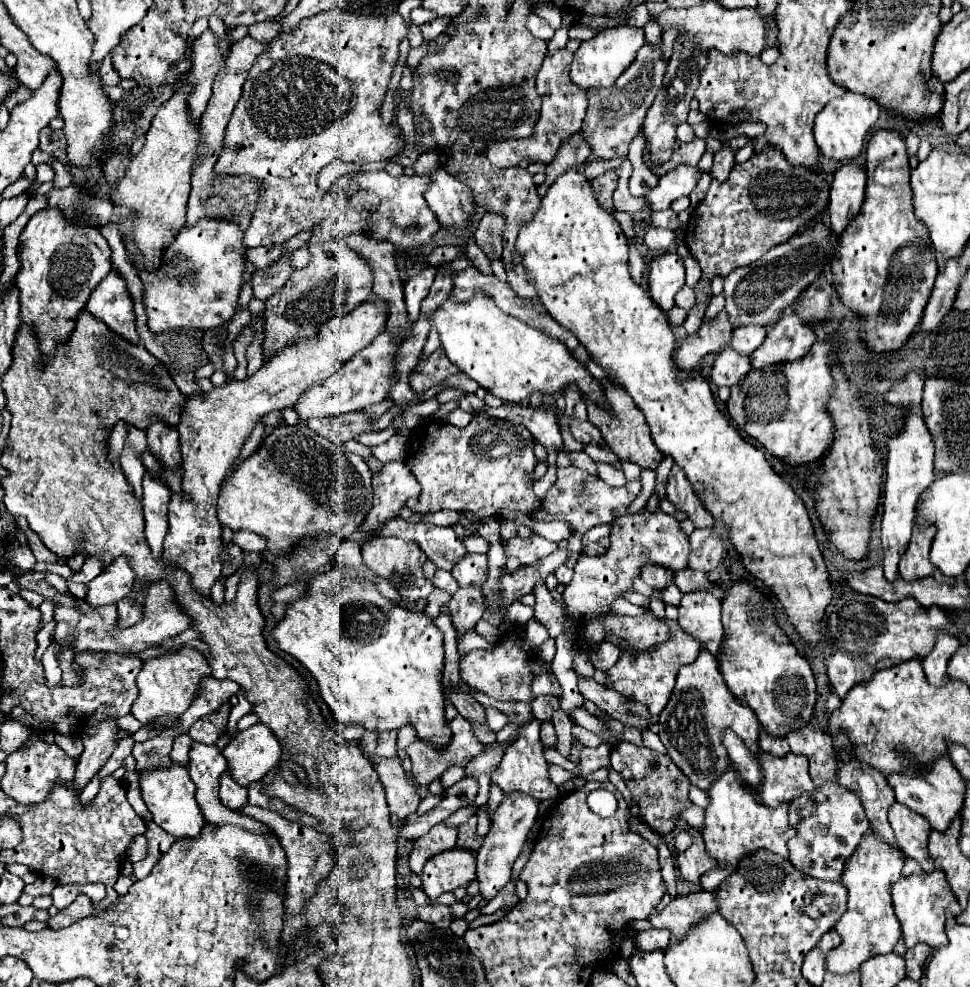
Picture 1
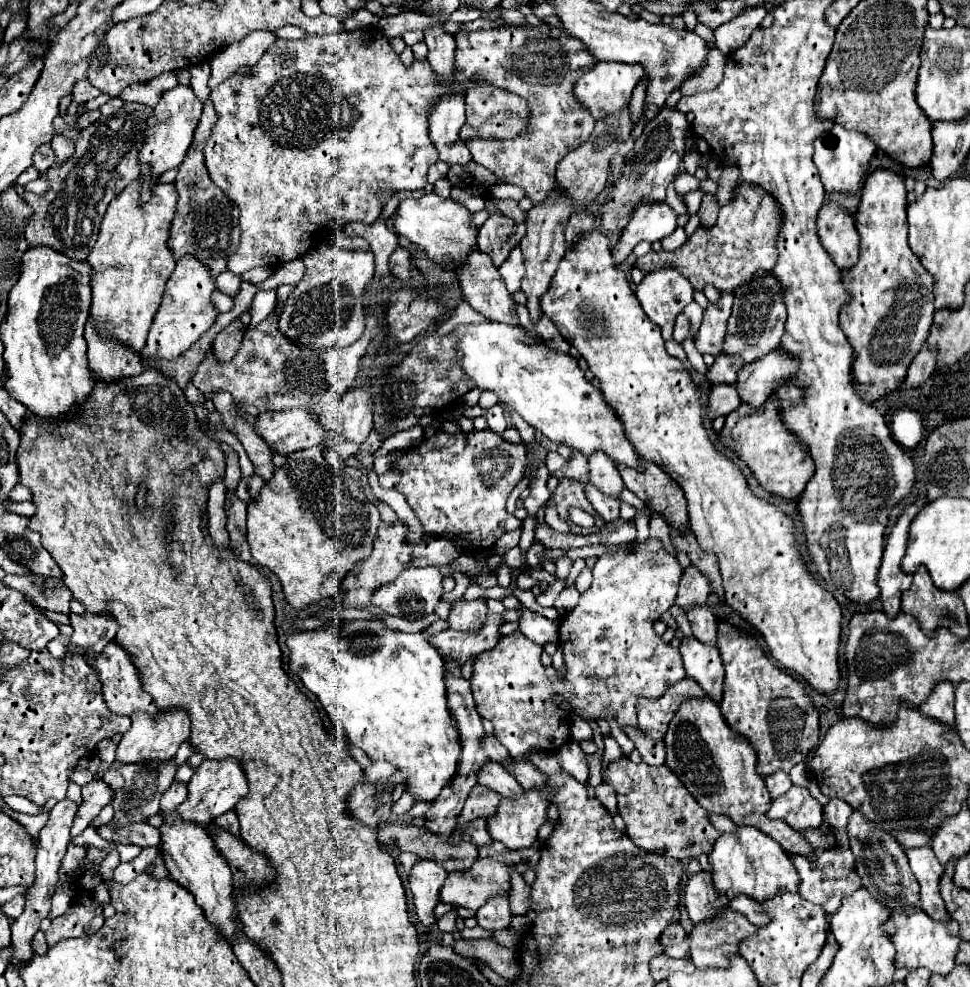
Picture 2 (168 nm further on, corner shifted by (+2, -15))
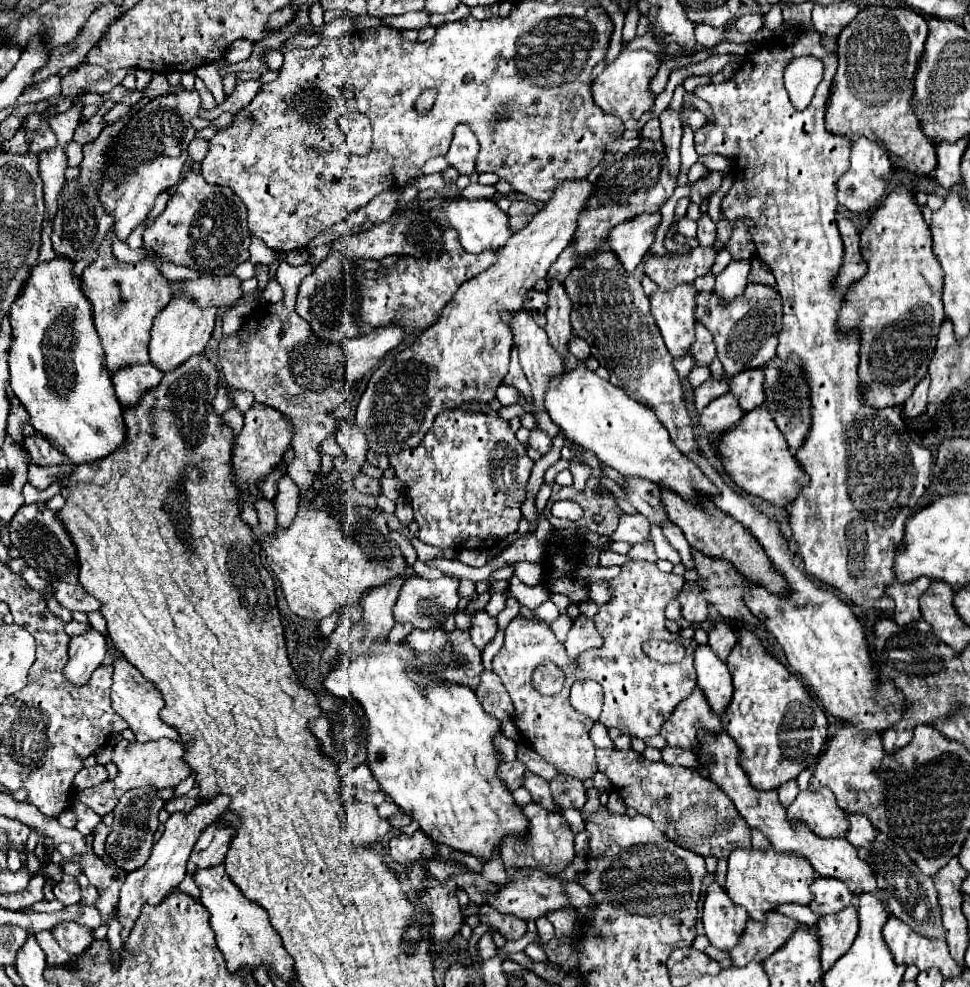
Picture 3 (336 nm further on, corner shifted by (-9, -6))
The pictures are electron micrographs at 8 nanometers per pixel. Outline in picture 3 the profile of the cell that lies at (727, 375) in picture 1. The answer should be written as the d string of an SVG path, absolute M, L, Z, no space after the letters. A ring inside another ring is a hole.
M724 394L716 400L712 400L700 416L700 424L706 432L724 432L732 428L740 418L744 416L742 408L738 406L738 398L734 394Z

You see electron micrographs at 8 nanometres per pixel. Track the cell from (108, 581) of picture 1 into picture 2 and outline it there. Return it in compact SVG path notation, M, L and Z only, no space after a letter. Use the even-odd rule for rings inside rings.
M71 615L73 635L69 637L71 645L79 649L81 655L93 651L93 655L101 655L103 647L115 637L117 623L109 615Z

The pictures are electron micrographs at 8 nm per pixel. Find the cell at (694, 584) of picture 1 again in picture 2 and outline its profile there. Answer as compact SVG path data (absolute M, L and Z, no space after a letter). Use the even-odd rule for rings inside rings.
M705 605L697 607L695 611L687 611L687 619L691 623L695 639L699 639L701 643L715 645L715 639L717 639L717 619L713 617L713 613Z

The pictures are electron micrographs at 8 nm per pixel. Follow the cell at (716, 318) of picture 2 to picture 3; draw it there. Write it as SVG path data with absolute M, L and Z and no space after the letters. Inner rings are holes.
M732 260L726 266L726 270L716 276L716 288L714 288L714 292L718 294L722 306L726 306L726 302L732 302L734 298L742 296L742 290L748 284L748 280L746 280L748 270L750 270L750 260L746 260L746 262Z

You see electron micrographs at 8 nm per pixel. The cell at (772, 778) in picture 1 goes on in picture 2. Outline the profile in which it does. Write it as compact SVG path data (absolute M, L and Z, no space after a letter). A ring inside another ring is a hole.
M791 787L789 793L775 799L769 813L771 819L783 819L797 831L817 829L823 823L823 809L805 787Z

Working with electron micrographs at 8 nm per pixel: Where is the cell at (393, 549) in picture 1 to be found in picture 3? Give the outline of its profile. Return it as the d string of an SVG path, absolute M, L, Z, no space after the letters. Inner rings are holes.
M446 574L438 580L426 580L420 576L410 576L402 590L400 596L396 600L394 606L394 618L396 622L412 622L416 628L420 630L428 630L428 628L440 628L440 624L446 620L448 612L454 612L458 608L458 578Z

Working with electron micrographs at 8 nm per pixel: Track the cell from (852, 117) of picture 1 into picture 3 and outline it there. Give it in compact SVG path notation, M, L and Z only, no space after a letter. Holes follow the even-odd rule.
M858 136L856 140L852 140L850 168L842 174L842 178L836 184L838 186L838 202L856 214L862 214L862 212L874 208L880 202L880 198L886 194L890 172L892 172L892 162L890 162L884 146L872 142L864 136Z

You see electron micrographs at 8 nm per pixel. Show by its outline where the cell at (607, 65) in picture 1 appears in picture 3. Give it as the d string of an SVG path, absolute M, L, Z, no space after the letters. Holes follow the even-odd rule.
M622 50L620 56L608 64L598 80L592 82L594 102L604 110L620 116L624 122L634 118L638 120L648 108L654 106L654 98L648 90L652 76L660 68L660 58L648 50Z

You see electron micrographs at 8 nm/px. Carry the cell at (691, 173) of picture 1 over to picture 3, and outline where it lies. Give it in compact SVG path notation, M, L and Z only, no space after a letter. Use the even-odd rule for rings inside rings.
M660 212L638 214L638 218L630 218L630 222L622 222L620 226L612 228L612 232L608 234L608 248L616 252L626 272L636 270L636 266L650 250L660 220L662 220Z

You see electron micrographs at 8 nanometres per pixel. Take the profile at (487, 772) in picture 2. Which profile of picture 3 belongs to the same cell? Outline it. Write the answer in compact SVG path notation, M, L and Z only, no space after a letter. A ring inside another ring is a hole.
M524 774L524 788L532 794L532 802L548 808L548 810L558 810L552 802L552 796L550 796L550 788L548 788L548 782L544 778L538 778L536 774Z

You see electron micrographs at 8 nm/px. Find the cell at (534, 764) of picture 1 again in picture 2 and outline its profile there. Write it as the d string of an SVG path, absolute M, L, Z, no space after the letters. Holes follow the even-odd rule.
M525 791L523 797L519 797L519 799L507 799L507 797L503 797L497 813L487 819L489 833L491 833L493 841L503 843L505 849L509 849L509 851L531 847L537 841L539 827L547 821L547 817L545 817L547 807L549 807L549 803L543 803L543 799L539 797L537 791Z

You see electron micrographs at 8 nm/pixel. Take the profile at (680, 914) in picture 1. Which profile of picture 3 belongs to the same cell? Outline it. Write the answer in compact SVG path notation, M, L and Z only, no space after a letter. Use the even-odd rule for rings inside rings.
M778 912L766 914L766 922L754 922L748 918L746 930L740 934L738 946L728 950L730 960L734 966L746 966L748 962L764 962L772 952L776 952L786 938L796 930L798 922L792 918L786 918Z

